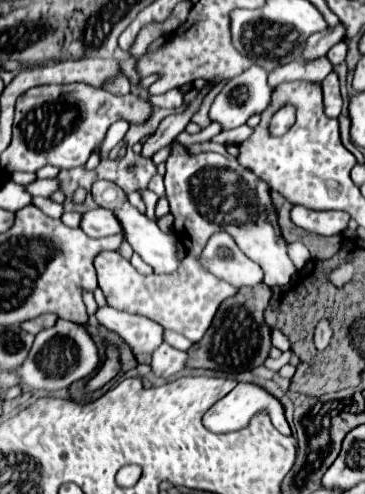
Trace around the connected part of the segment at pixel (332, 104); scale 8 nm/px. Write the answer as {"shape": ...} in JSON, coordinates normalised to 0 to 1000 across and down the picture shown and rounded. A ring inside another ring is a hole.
{"shape":[[[910,146],[888,162],[888,219],[893,219],[893,235],[904,235],[904,239],[932,235],[937,194],[932,194],[932,174],[926,174],[926,150],[921,146]]]}

